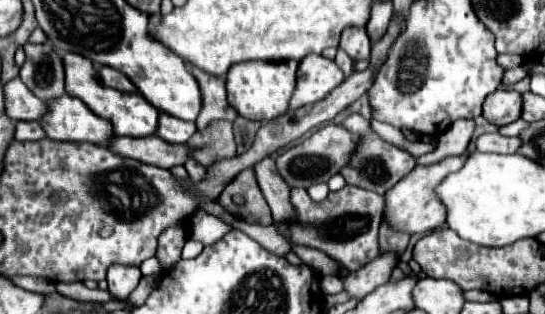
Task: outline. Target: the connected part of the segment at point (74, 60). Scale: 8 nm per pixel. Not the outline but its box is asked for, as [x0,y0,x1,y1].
[63,54,159,138]

